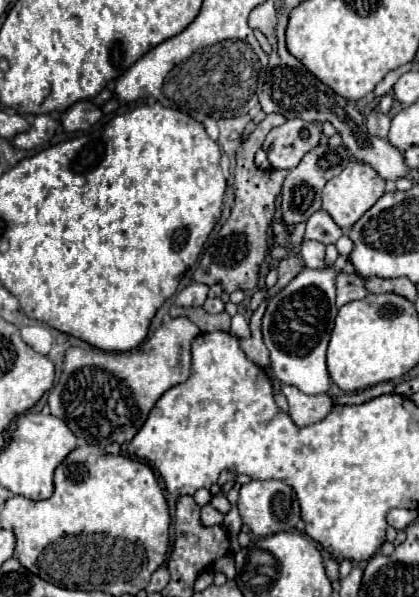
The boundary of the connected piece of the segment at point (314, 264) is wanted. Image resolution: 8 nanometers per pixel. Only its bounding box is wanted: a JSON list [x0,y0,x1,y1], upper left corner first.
[299,242,327,270]

